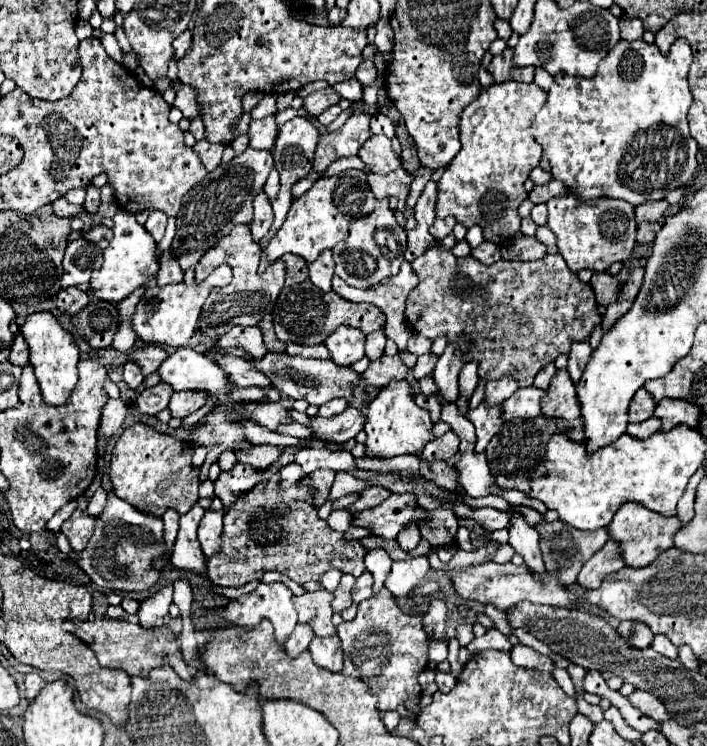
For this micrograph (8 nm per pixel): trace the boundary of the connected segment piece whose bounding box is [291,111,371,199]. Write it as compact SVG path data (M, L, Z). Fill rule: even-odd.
M359 111L339 131L321 135L321 139L317 143L317 151L315 151L313 169L307 177L299 179L293 185L293 189L291 189L293 199L299 199L303 193L307 193L313 187L313 183L325 173L329 163L337 161L339 157L353 157L359 153L363 143L371 137L369 119L371 117L367 113Z

